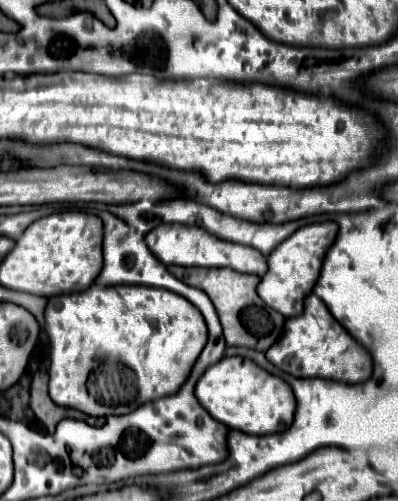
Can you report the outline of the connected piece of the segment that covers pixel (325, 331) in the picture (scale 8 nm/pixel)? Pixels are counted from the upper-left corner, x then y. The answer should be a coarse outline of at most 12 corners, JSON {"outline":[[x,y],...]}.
{"outline":[[316,294],[266,358],[298,378],[368,380],[370,352]]}

